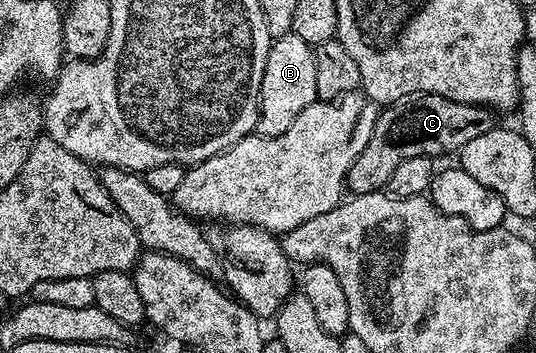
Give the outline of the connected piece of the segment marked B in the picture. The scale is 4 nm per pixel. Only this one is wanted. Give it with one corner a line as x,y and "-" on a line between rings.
291,33
273,38
272,48
266,57
266,69
262,73
260,90
260,116
256,122
255,134
278,137
294,125
294,117
302,113
311,103
317,102
316,57
313,48
302,37

